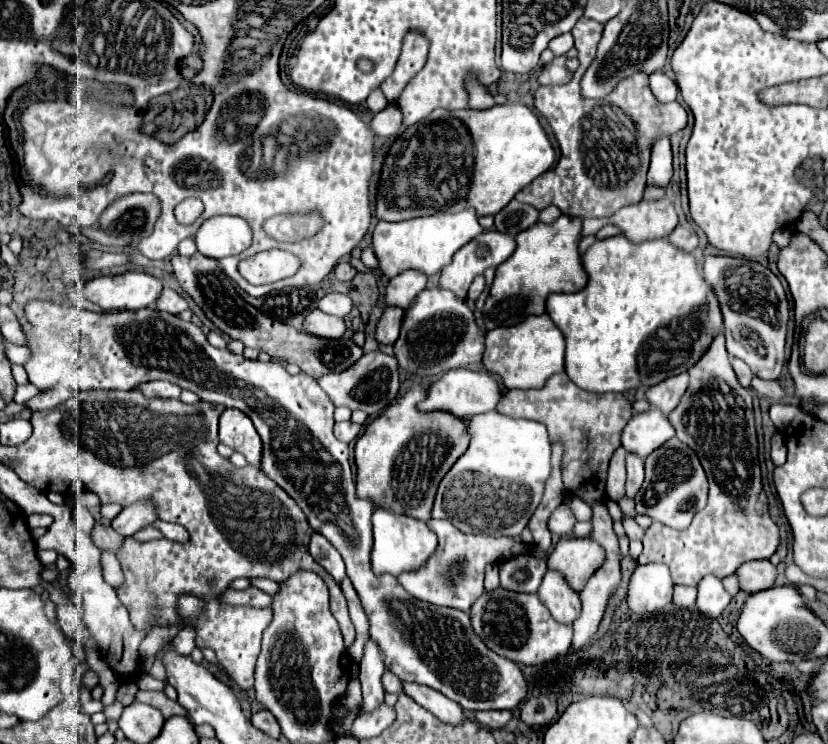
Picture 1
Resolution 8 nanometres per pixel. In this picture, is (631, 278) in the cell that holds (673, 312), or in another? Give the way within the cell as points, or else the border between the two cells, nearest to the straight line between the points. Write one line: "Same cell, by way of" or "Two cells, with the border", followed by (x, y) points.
Same cell, by way of (654, 302)

